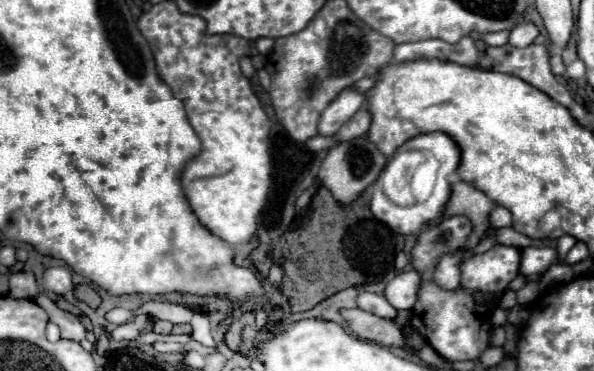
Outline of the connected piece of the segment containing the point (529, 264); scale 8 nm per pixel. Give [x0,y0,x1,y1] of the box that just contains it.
[522,247,556,275]

